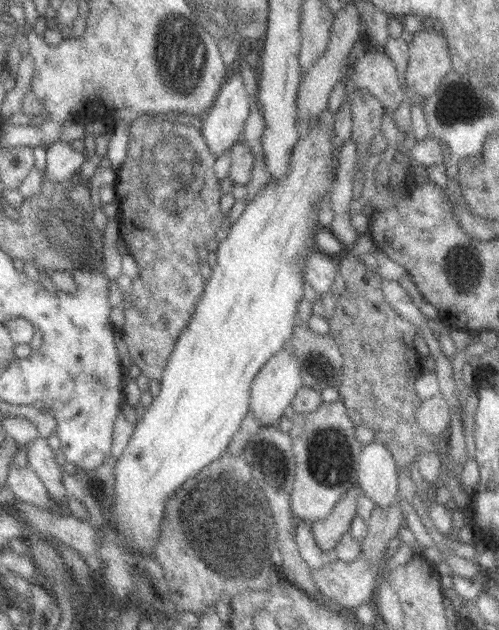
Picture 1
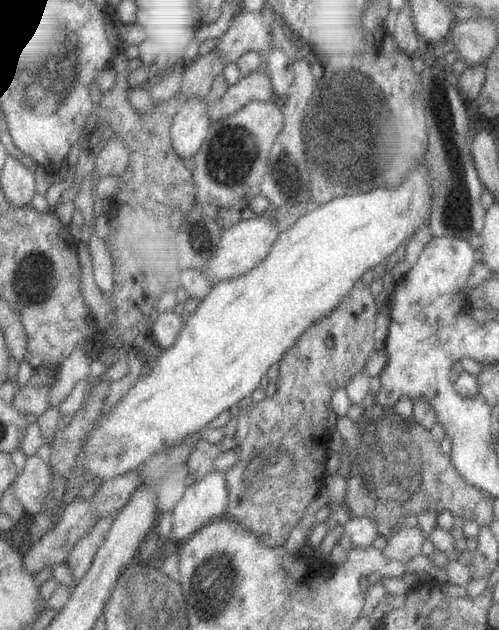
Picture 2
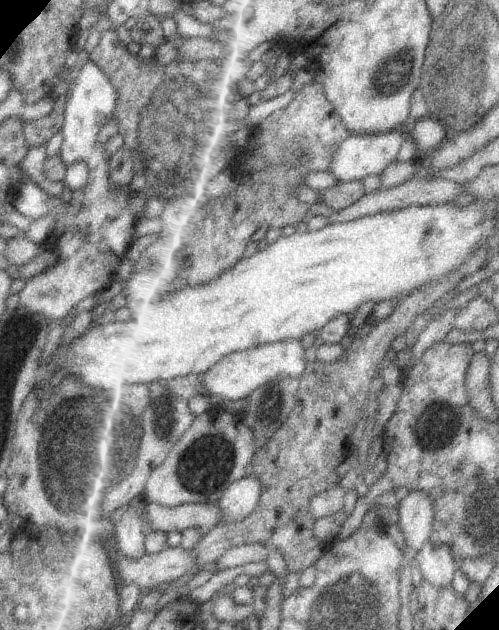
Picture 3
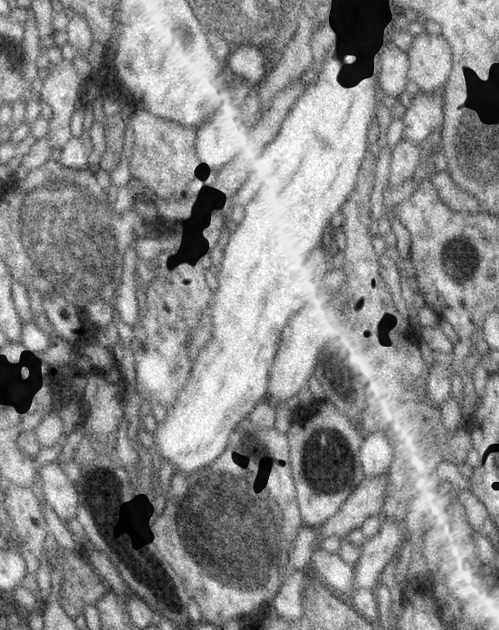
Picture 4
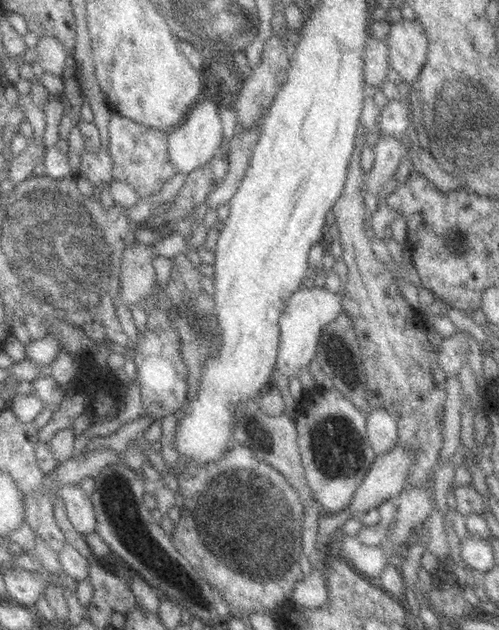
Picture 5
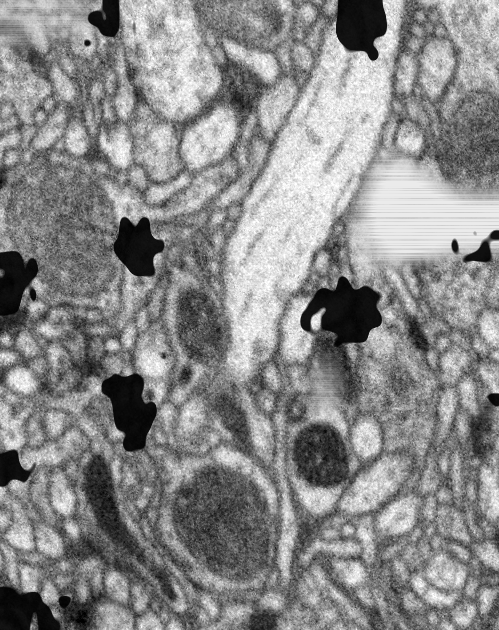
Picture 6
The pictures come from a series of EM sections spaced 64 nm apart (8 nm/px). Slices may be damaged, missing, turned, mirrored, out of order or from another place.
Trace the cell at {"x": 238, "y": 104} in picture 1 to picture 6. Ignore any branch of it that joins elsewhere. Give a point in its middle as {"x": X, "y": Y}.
{"x": 208, "y": 140}

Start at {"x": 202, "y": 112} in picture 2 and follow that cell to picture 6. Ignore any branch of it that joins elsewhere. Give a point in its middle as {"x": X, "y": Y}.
{"x": 365, "y": 435}

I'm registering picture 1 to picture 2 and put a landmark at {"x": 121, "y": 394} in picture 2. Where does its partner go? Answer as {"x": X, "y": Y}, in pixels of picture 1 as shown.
{"x": 338, "y": 193}

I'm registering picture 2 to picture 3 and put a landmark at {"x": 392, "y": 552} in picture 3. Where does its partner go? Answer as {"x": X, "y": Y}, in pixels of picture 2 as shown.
{"x": 27, "y": 146}

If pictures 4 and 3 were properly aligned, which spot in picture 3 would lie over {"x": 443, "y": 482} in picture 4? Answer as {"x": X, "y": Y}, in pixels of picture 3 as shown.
{"x": 271, "y": 572}

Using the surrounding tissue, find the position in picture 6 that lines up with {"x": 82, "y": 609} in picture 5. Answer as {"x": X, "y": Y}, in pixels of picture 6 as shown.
{"x": 52, "y": 590}

